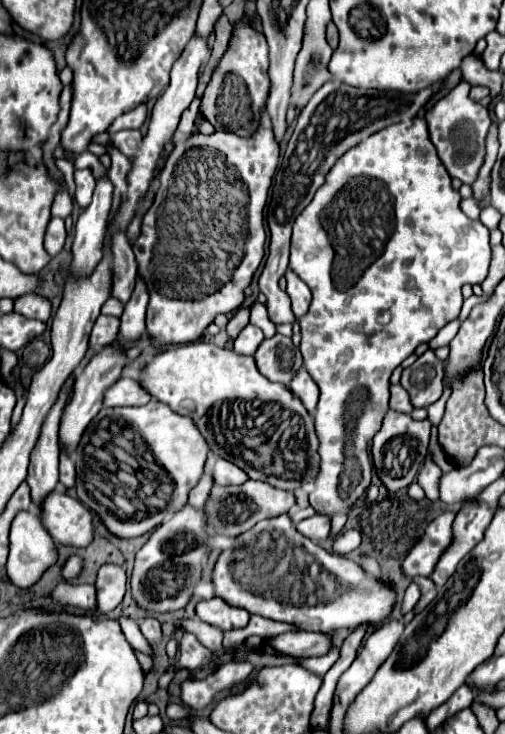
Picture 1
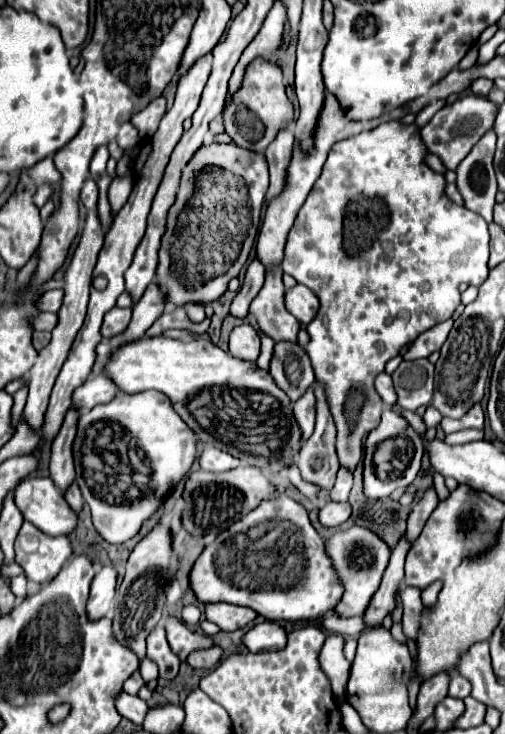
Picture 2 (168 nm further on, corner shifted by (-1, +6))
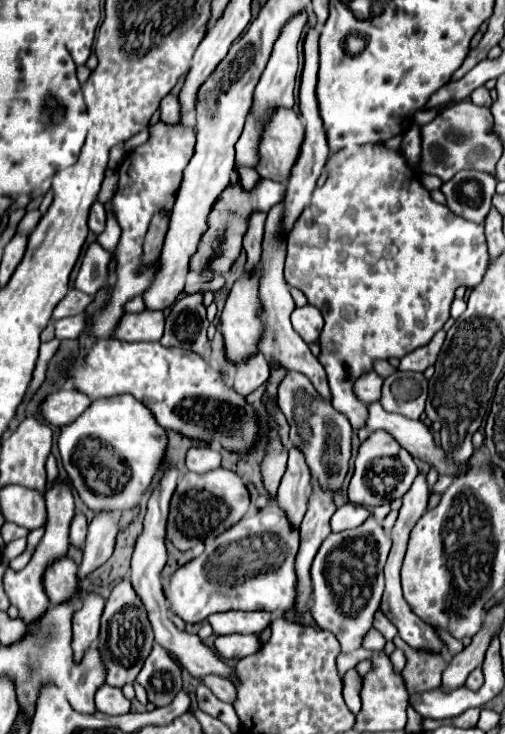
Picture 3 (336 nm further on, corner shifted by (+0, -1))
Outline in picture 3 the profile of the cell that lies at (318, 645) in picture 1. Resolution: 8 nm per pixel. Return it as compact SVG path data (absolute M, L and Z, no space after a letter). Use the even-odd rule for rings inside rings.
M222 635L216 637L214 649L224 659L242 659L260 649L258 635Z

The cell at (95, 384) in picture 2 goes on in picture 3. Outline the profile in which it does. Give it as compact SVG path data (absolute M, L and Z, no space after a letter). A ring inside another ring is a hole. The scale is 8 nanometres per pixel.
M60 389L60 391L52 391L40 403L40 415L48 425L62 427L72 423L72 419L80 417L90 403L92 401L76 389Z

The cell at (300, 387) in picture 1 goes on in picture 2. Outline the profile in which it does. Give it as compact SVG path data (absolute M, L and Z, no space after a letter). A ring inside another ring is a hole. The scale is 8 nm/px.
M313 386L307 388L307 392L295 402L293 406L293 412L295 412L295 418L301 426L301 432L303 432L303 438L309 438L313 434L313 428L315 428L315 396L313 396Z

